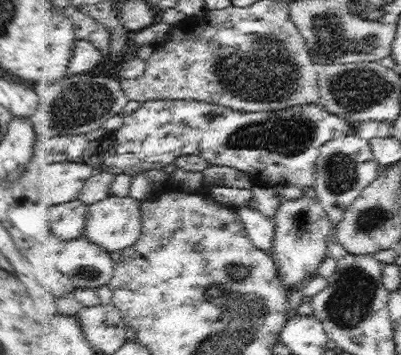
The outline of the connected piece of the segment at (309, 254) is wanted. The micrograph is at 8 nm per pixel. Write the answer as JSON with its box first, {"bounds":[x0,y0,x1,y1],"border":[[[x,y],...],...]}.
{"bounds":[271,196,333,293],"border":[[[305,196],[301,199],[285,200],[275,221],[276,239],[271,254],[279,267],[279,277],[289,287],[291,293],[293,289],[307,285],[327,260],[333,223],[318,199],[313,200]]]}

